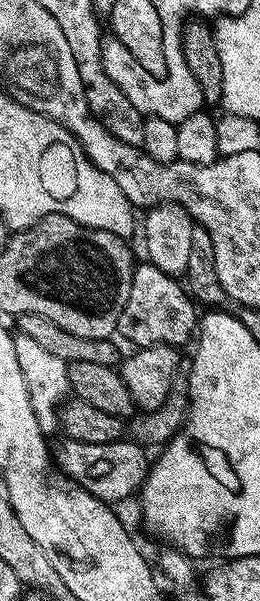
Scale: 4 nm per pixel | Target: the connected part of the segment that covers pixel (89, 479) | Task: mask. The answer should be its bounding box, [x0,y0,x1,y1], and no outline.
[54,438,150,504]

